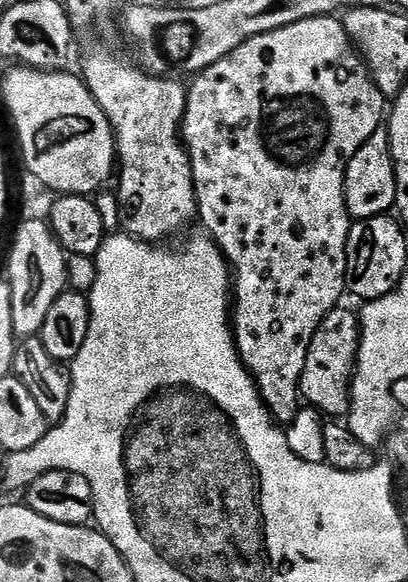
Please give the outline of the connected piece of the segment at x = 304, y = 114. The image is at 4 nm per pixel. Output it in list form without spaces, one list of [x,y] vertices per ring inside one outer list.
[[[313,16],[307,20],[296,22],[292,26],[284,26],[280,30],[272,30],[268,34],[260,34],[256,38],[248,38],[232,54],[220,58],[212,66],[193,77],[186,95],[186,114],[182,119],[182,140],[190,153],[190,165],[194,174],[196,198],[198,199],[197,219],[202,220],[205,231],[211,240],[221,249],[227,264],[232,269],[232,327],[238,341],[238,352],[242,361],[262,394],[262,400],[270,409],[271,416],[279,425],[289,425],[297,415],[302,400],[302,375],[304,362],[308,358],[308,346],[312,346],[312,338],[324,322],[324,318],[333,308],[339,307],[338,300],[348,288],[346,275],[346,247],[350,237],[352,217],[350,207],[346,205],[346,171],[348,162],[372,138],[372,134],[380,131],[384,117],[388,112],[387,97],[376,86],[354,42],[344,30],[341,19],[334,16]]]

